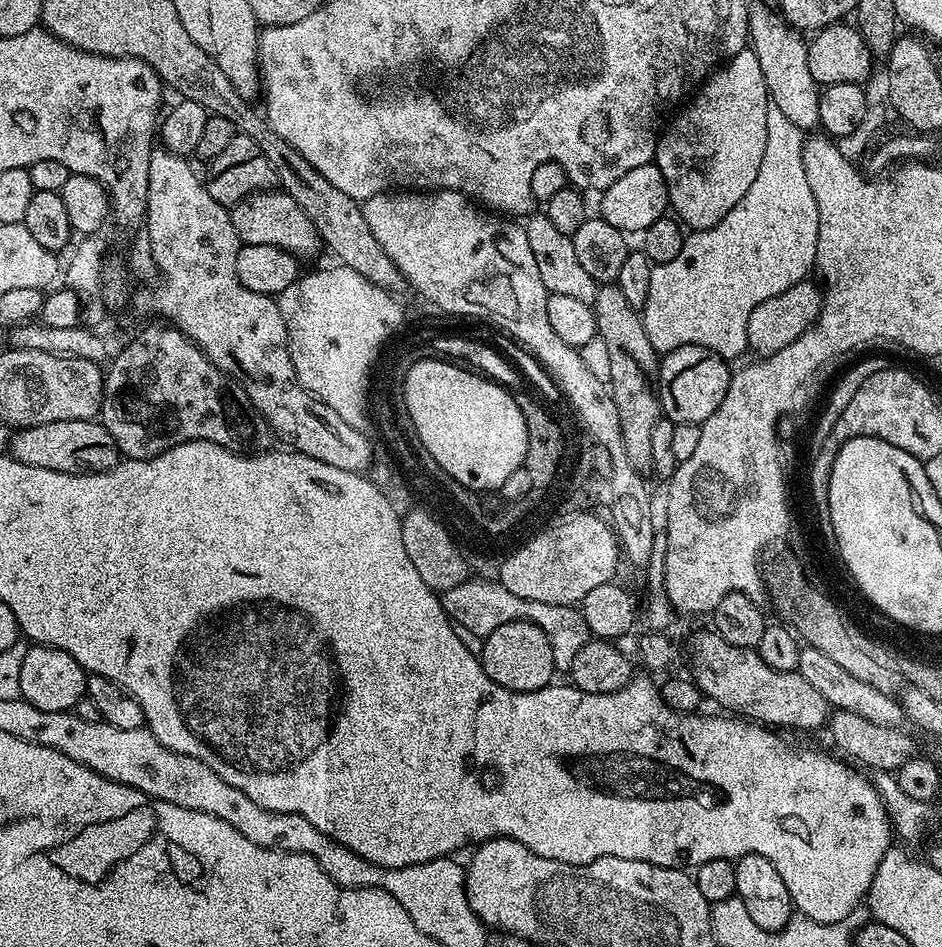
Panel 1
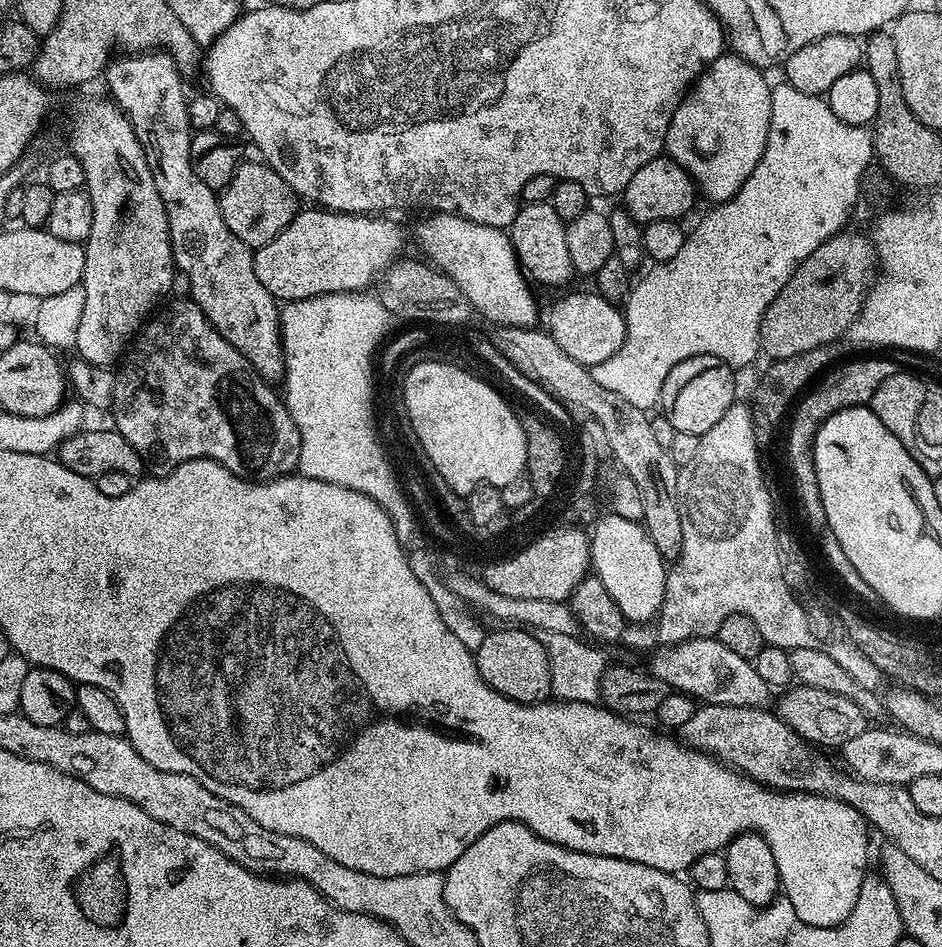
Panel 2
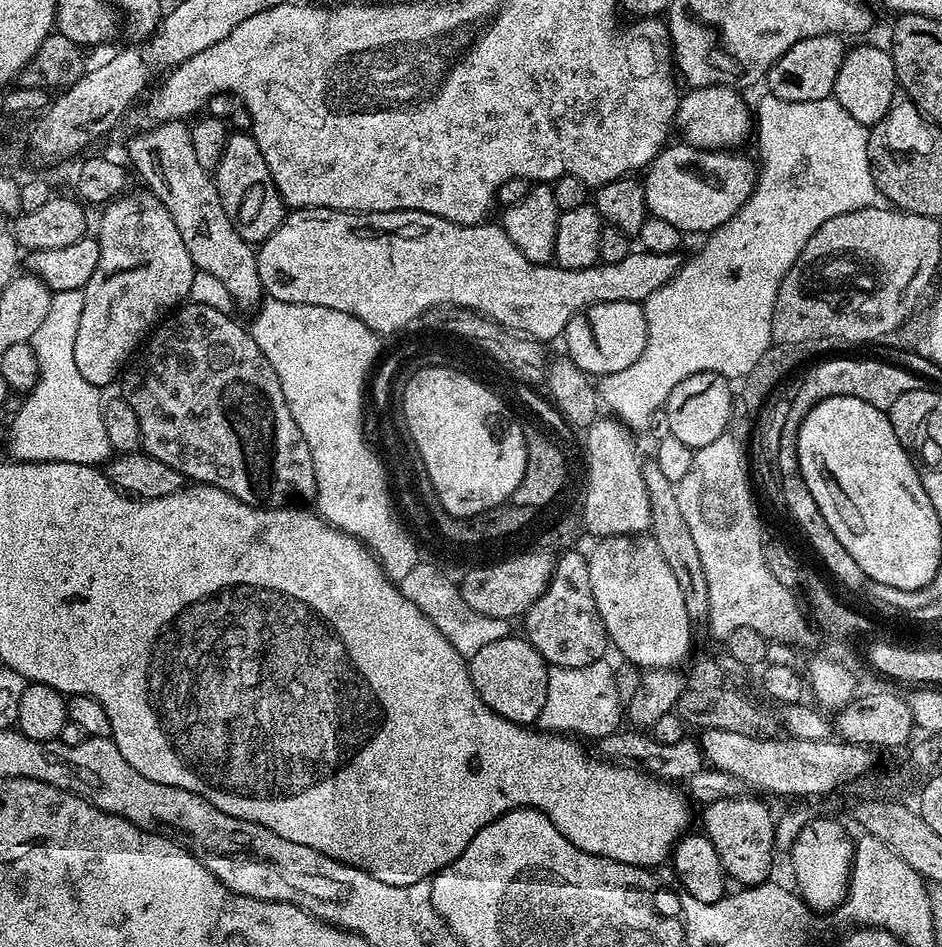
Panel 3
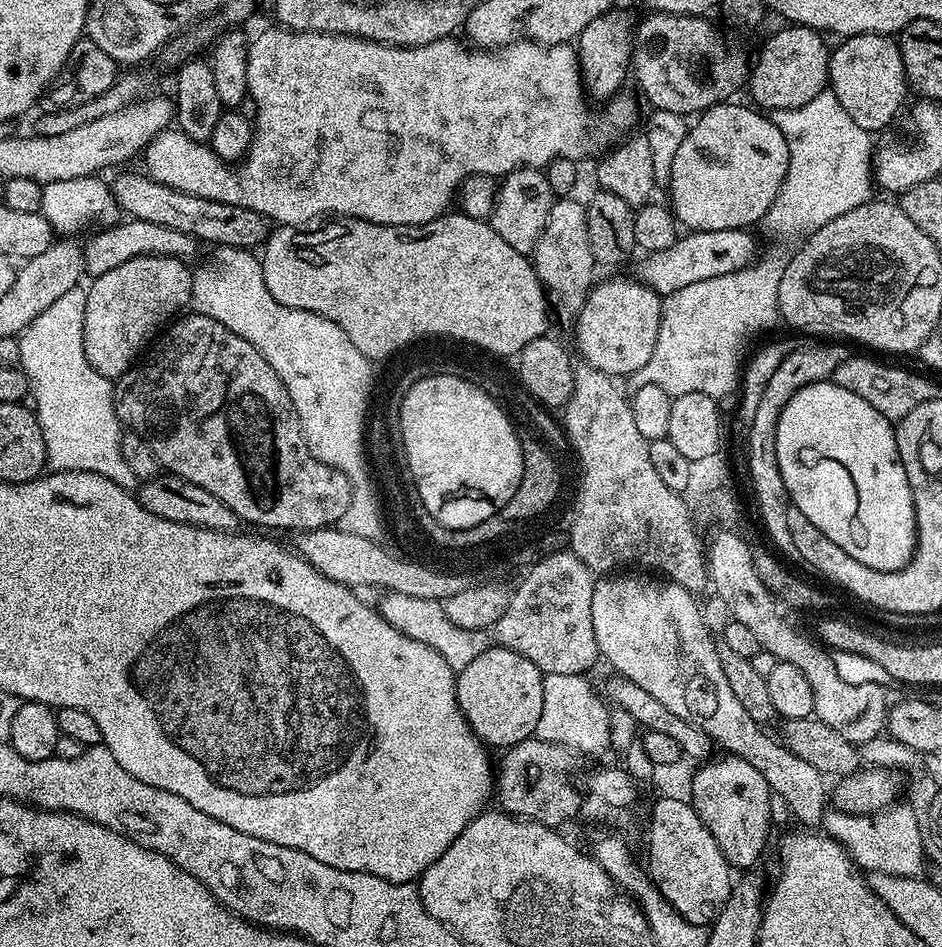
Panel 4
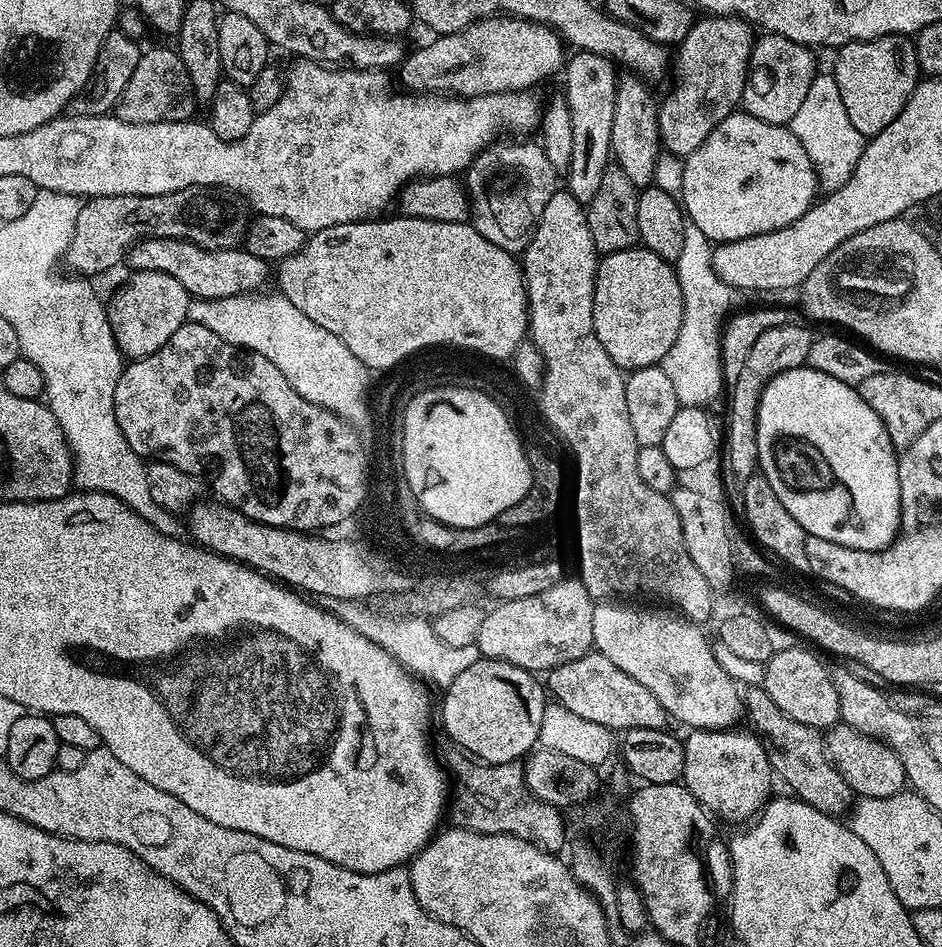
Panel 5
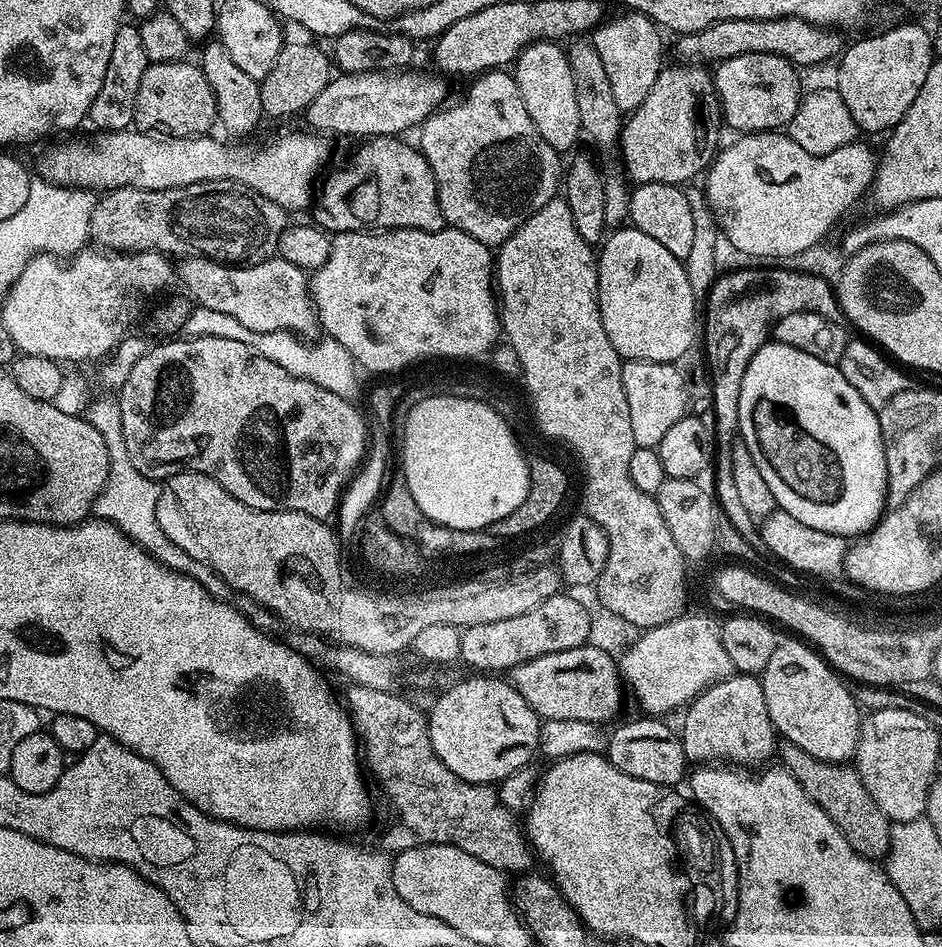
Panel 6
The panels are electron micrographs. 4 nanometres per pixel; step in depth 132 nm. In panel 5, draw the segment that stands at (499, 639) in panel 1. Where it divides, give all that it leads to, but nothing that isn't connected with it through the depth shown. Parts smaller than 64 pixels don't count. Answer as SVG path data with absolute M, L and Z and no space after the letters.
M481 658L474 666L467 667L442 692L444 705L438 708L438 716L444 719L447 739L482 764L514 764L523 761L537 747L546 703L545 685L536 680L539 679L533 673L501 660Z

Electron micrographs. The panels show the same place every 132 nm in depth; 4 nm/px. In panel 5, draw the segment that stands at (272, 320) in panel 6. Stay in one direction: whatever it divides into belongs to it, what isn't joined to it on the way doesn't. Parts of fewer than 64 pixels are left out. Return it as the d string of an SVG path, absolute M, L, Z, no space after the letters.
M146 238L133 244L126 253L126 264L132 272L157 272L170 274L177 282L186 286L189 297L198 300L230 298L255 293L270 280L269 261L255 257L239 248L219 248L210 250L189 240L178 238Z

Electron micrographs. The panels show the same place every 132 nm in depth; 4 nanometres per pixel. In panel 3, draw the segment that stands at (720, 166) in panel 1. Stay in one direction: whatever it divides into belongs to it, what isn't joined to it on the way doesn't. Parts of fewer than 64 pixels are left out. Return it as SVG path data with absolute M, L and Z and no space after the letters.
M711 84L705 88L693 88L685 91L680 98L680 108L676 111L678 132L682 135L683 143L693 144L696 148L711 148L713 150L736 150L741 147L744 139L751 137L754 132L754 112L743 100L741 93L735 88L727 88L725 84Z

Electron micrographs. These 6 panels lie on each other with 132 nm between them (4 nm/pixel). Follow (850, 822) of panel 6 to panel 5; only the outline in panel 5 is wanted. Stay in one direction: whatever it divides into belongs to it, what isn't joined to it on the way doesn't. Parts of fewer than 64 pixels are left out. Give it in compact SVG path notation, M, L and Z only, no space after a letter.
M763 686L749 687L742 697L746 720L752 723L749 724L751 731L760 737L764 745L775 779L779 783L781 780L795 799L814 806L814 810L825 812L830 817L839 817L839 812L847 808L849 811L854 804L854 793L846 778L828 757L824 746L825 737L817 729L802 726L802 722L794 722L790 714L782 714L774 698L766 694Z

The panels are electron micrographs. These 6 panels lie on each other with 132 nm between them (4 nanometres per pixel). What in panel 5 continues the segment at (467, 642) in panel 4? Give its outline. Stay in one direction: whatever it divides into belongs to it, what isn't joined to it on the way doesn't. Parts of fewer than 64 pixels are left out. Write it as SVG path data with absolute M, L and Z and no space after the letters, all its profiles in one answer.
M319 597L319 607L338 618L344 624L350 626L356 633L381 648L390 658L402 667L409 675L432 683L438 688L448 688L450 683L458 678L459 674L482 657L476 644L464 647L448 647L437 642L437 636L433 634L431 625L423 619L392 618L390 616L377 616L377 614L364 607L361 601L340 598Z

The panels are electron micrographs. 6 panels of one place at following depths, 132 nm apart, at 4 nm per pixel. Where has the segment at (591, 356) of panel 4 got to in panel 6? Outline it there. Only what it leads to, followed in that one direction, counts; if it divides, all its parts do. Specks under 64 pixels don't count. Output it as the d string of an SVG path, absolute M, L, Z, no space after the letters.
M621 226L603 241L596 265L598 274L598 298L600 317L610 338L610 346L619 354L621 361L641 360L671 364L680 359L698 340L698 298L690 290L690 278L684 269L684 261L674 258L666 246L659 244L650 234L631 226Z

